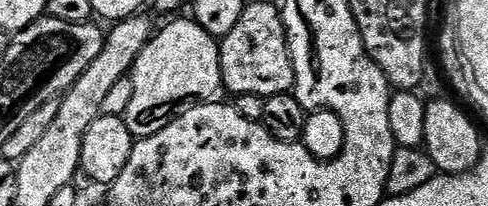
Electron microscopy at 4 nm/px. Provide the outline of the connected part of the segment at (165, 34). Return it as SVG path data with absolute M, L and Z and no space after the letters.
M173 18L169 25L166 26L165 29L158 31L156 35L154 35L153 39L150 40L149 45L141 51L139 54L139 58L133 64L133 71L131 73L131 79L133 85L131 86L131 102L127 102L127 110L124 114L124 122L127 126L127 130L131 130L131 134L134 138L140 138L143 136L150 136L151 134L155 134L158 130L160 130L163 125L168 124L170 120L173 119L174 116L178 115L186 106L192 105L194 102L205 102L210 98L216 97L213 96L219 89L222 87L221 83L221 46L218 40L218 37L212 36L211 34L207 34L207 30L203 30L203 26L199 26L196 20L192 18L186 18L186 20L177 20L181 18Z

